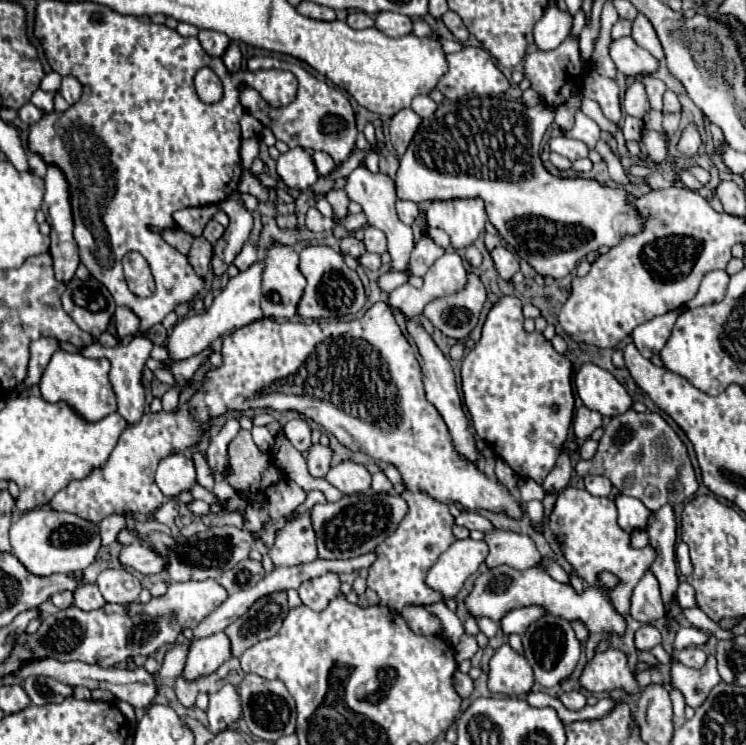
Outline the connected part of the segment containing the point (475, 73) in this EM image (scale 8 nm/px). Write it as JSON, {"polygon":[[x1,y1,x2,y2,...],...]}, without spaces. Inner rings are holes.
{"polygon":[[468,46,460,52,446,54,446,60,448,60,448,72,438,80,438,86,436,86,444,94,444,98,454,100,454,98,460,98,464,94,498,96,510,88,510,82,506,80,506,76,500,72,498,64,494,62,494,58,484,48]]}

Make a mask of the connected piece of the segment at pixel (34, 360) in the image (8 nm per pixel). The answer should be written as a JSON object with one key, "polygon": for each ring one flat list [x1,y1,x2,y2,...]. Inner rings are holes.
{"polygon":[[40,338,36,342,30,344,30,362,28,362,28,374,24,378,24,382,18,384,18,388,10,394,10,398,20,396,24,390,40,384,40,378,50,362,50,356,60,350,60,342,56,338]]}

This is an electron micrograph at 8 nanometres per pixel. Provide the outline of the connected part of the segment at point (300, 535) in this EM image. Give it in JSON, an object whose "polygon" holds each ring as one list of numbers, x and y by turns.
{"polygon":[[310,512,288,522,278,532,274,548,268,554,276,566,298,566,316,560,316,536,310,526]]}

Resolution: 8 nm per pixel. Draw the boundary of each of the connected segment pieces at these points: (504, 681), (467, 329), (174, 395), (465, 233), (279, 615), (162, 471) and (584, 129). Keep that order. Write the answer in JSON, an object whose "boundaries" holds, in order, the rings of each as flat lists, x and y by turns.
{"boundaries":[[[508,642,502,644,490,658,488,688,494,694,524,696,534,686,534,674,522,652,516,652]],[[468,272,466,280,468,282,460,292,436,298,424,308,424,318,450,338,466,338,476,326,486,302,486,288,480,276]],[[172,388,168,390,164,396,162,396,162,406,164,406,164,412,174,412,176,406,178,406,178,388]],[[480,198,434,200,426,210,428,226,448,232,454,248,466,248,484,234,486,210]],[[286,592,260,598,242,618,232,622,224,630,224,634,230,638,232,656,238,658,244,650,254,646,258,640,266,640,274,636,280,630,286,614,288,614]],[[170,454,160,460,156,470,156,484,164,496,172,498,182,490,190,490,194,482,194,462,184,454]],[[582,110,576,112,576,124,574,124,574,134,568,134,570,138,576,138,576,140,582,140,586,142,590,148,596,146,596,142,600,140,600,128,598,124,588,118]]]}

